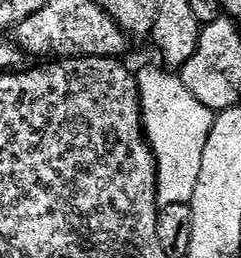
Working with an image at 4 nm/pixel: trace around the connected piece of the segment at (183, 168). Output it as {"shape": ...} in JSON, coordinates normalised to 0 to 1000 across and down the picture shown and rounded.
{"shape":[[[676,252],[614,256],[598,275],[577,275],[573,314],[598,512],[614,523],[614,554],[647,597],[647,643],[664,655],[656,783],[668,802],[793,787],[805,729],[822,729],[822,682],[838,667],[838,589],[855,589],[896,442],[772,341],[743,283],[701,279]]]}

